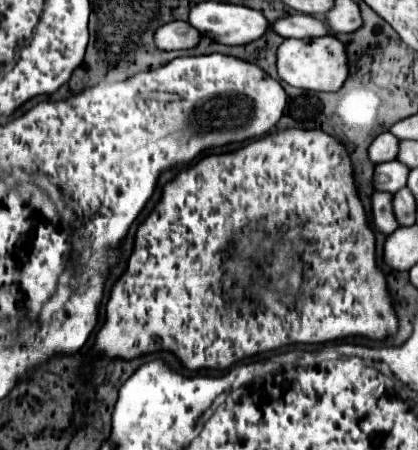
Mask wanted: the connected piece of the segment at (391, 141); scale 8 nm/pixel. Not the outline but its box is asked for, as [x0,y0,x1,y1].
[369,132,399,164]

